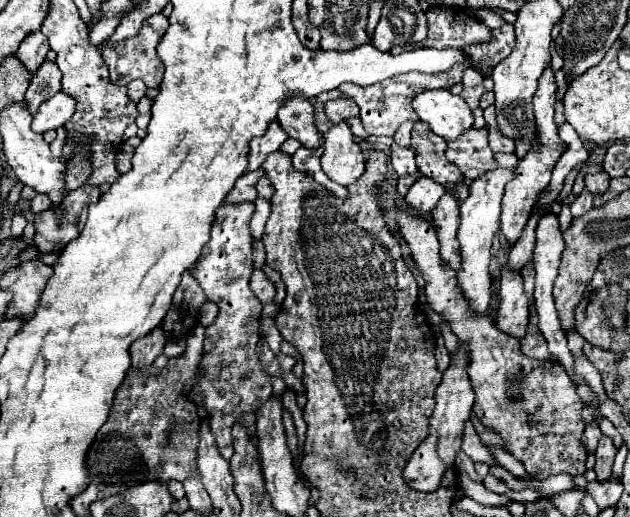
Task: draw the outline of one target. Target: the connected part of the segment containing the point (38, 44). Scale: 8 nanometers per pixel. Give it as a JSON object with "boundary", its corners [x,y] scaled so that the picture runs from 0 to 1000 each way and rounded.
{"boundary":[[[57,60],[57,64],[44,64],[44,72],[38,72],[38,83],[32,83],[25,110],[41,126],[41,133],[48,141],[54,141],[73,114],[76,99],[79,99],[79,91],[76,91],[70,64]]]}

